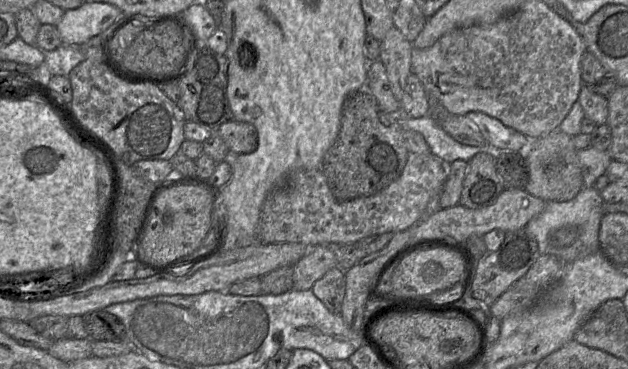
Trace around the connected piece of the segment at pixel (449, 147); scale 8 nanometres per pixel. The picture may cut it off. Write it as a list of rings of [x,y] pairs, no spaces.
[[[401,109],[396,113],[389,114],[395,116],[405,128],[419,133],[428,144],[431,153],[447,164],[455,160],[469,162],[477,153],[491,149],[488,146],[479,147],[459,143],[430,116],[415,118],[406,115]]]

